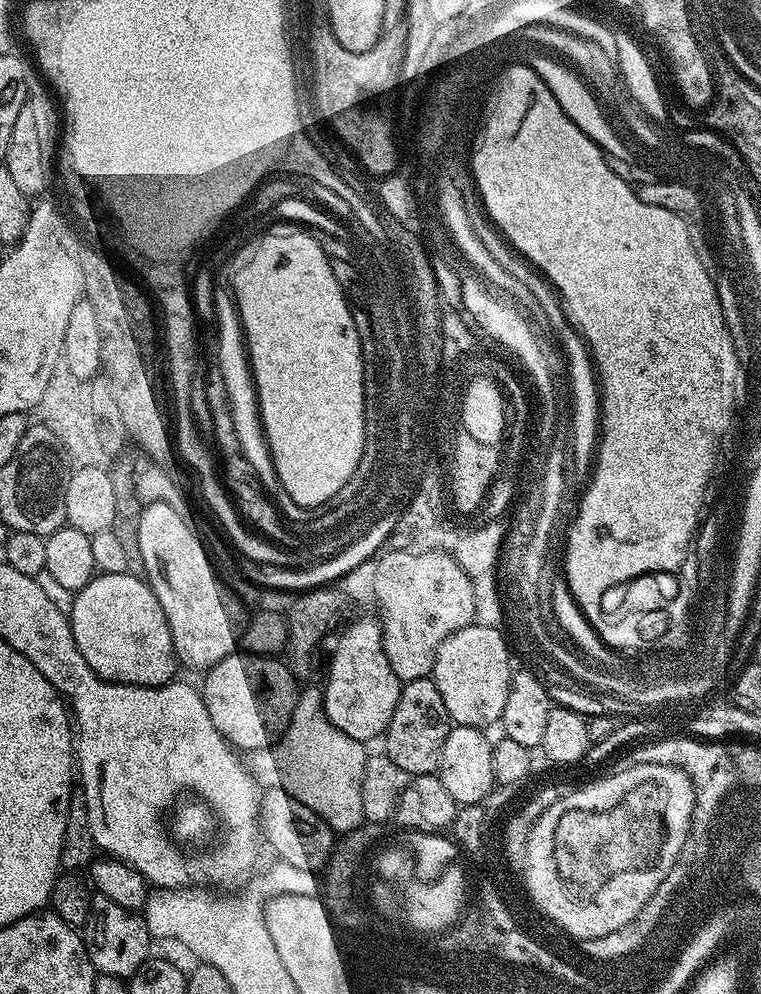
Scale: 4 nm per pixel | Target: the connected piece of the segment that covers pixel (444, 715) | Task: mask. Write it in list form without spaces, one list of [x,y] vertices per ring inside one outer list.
[[[429,677],[409,680],[400,689],[398,706],[394,706],[394,718],[390,718],[388,729],[384,731],[382,743],[387,756],[402,766],[409,777],[430,776],[439,769],[442,746],[446,746],[449,730],[454,727],[448,716],[446,702],[438,694],[438,686]]]

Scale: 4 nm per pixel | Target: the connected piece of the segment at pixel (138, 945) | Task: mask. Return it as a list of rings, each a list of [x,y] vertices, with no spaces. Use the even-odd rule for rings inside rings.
[[[103,898],[93,899],[92,912],[82,926],[82,935],[93,968],[102,974],[125,978],[131,978],[143,966],[144,961],[149,959],[148,943],[153,943],[154,940],[148,933],[143,915]]]

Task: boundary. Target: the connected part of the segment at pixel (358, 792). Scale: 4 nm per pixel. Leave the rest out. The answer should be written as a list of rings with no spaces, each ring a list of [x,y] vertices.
[[[308,686],[296,697],[296,709],[288,723],[284,735],[276,741],[276,776],[279,787],[286,789],[302,806],[306,806],[316,816],[320,816],[332,828],[333,833],[343,834],[365,823],[362,810],[362,770],[366,759],[365,745],[350,738],[330,722],[324,709],[324,693],[319,687]]]

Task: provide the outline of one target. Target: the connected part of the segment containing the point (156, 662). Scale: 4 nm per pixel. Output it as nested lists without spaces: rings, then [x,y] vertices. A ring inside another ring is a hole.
[[[127,572],[93,576],[85,588],[73,595],[70,619],[74,642],[78,650],[82,650],[82,658],[86,658],[90,670],[94,670],[101,680],[158,688],[175,677],[172,675],[178,669],[178,661],[172,650],[172,635],[166,622],[166,614],[152,589],[141,577],[129,576]]]

